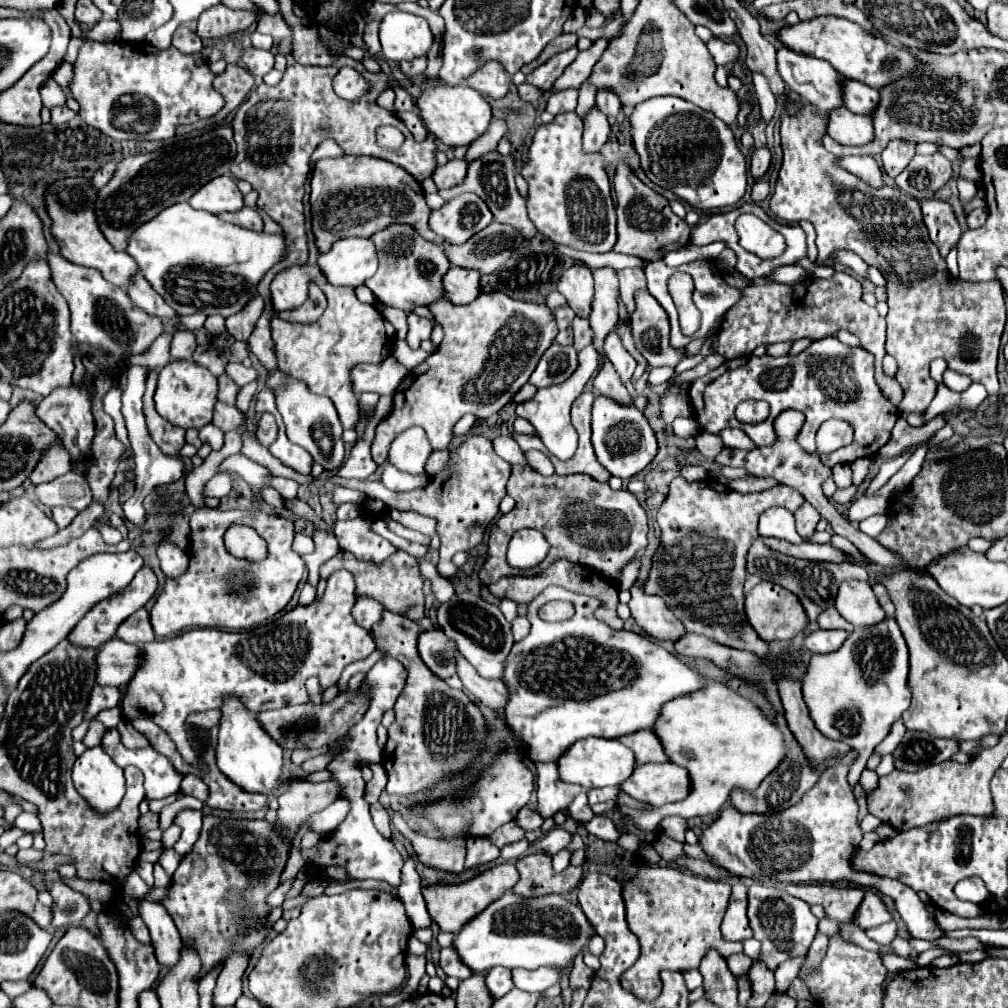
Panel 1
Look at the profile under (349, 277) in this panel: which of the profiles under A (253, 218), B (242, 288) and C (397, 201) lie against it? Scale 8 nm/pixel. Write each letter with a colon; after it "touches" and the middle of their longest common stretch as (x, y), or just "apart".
A: apart
B: apart
C: touches (345, 237)

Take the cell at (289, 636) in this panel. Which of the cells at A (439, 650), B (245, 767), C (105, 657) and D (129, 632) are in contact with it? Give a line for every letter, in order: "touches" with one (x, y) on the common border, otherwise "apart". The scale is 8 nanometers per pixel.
A: apart
B: touches (241, 704)
C: touches (139, 667)
D: touches (149, 642)

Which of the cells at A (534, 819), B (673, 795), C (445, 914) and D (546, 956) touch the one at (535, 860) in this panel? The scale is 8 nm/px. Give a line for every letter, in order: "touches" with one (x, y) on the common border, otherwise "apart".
A: apart
B: apart
C: touches (518, 877)
D: touches (538, 896)

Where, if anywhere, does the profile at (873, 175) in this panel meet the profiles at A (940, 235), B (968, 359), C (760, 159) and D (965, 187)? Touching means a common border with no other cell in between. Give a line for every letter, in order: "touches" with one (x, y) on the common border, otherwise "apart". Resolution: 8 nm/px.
A: apart
B: touches (857, 176)
C: apart
D: apart

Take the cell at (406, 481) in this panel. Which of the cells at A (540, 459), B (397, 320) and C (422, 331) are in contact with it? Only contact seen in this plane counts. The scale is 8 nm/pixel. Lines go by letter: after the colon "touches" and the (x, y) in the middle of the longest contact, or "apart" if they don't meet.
A: apart
B: apart
C: apart

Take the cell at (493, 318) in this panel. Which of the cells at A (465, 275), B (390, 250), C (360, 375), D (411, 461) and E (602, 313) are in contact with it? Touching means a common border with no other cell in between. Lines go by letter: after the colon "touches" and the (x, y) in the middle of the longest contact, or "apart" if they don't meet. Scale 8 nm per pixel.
A: touches (464, 304)
B: touches (437, 301)
C: touches (399, 383)
D: touches (405, 430)
E: apart

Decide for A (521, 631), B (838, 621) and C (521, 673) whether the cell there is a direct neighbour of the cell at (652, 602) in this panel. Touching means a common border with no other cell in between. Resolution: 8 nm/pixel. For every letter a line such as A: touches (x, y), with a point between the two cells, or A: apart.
A: apart
B: apart
C: touches (649, 637)

